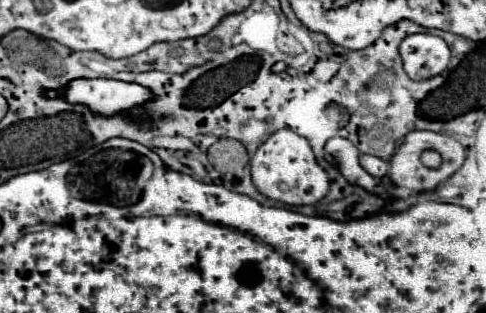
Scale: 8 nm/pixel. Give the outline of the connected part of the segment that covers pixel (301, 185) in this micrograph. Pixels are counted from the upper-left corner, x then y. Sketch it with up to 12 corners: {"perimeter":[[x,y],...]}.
{"perimeter":[[272,133],[250,161],[252,183],[286,206],[326,197],[328,173],[308,141]]}

